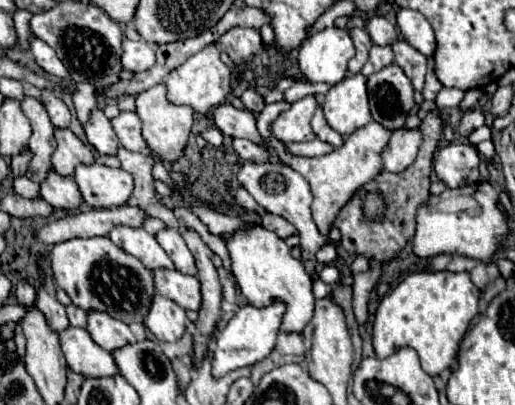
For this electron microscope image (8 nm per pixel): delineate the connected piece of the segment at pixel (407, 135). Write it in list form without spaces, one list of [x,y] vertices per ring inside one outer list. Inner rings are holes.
[[[394,130],[388,146],[382,150],[382,164],[388,172],[402,172],[408,168],[418,154],[420,132],[418,130]]]

